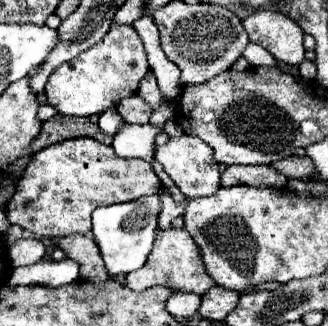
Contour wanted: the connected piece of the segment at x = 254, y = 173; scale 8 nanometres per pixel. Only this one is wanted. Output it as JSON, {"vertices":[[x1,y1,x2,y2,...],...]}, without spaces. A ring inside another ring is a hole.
{"vertices":[[228,166,222,172,222,186,252,186,252,188,284,188,288,178,270,166]]}

